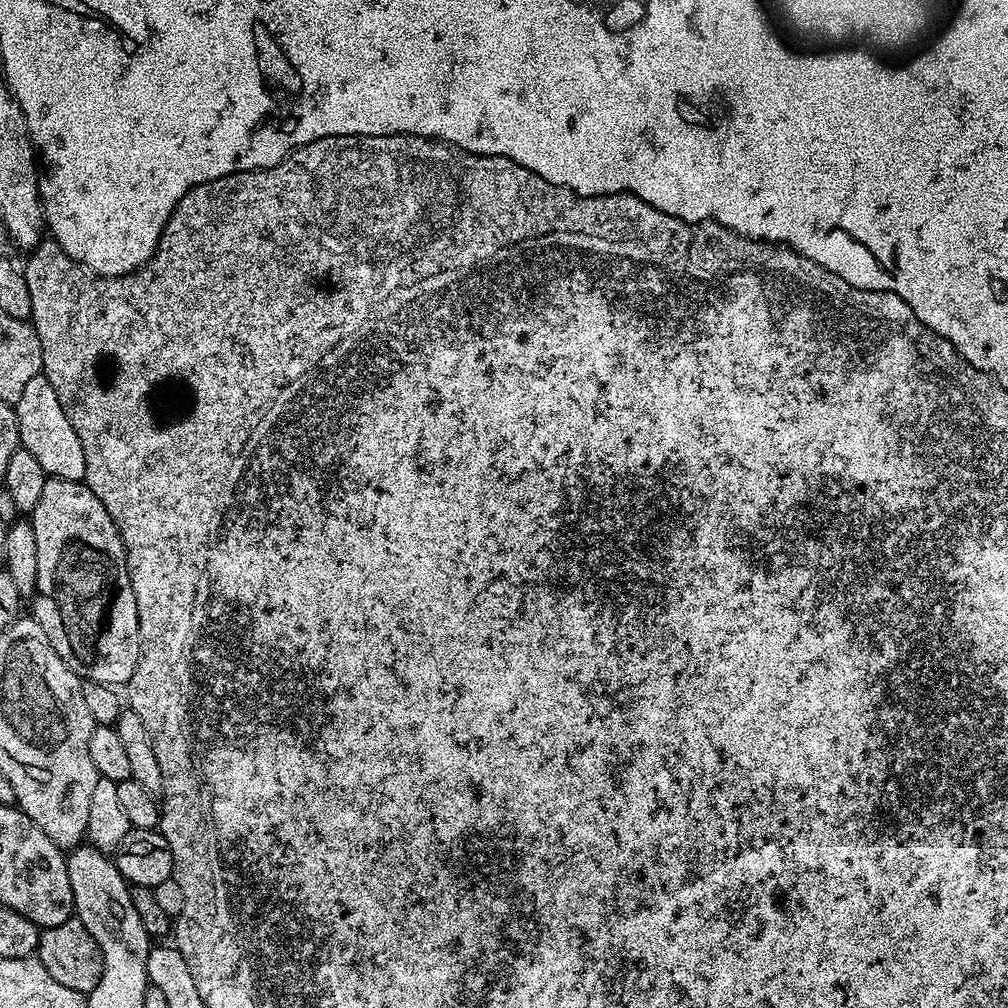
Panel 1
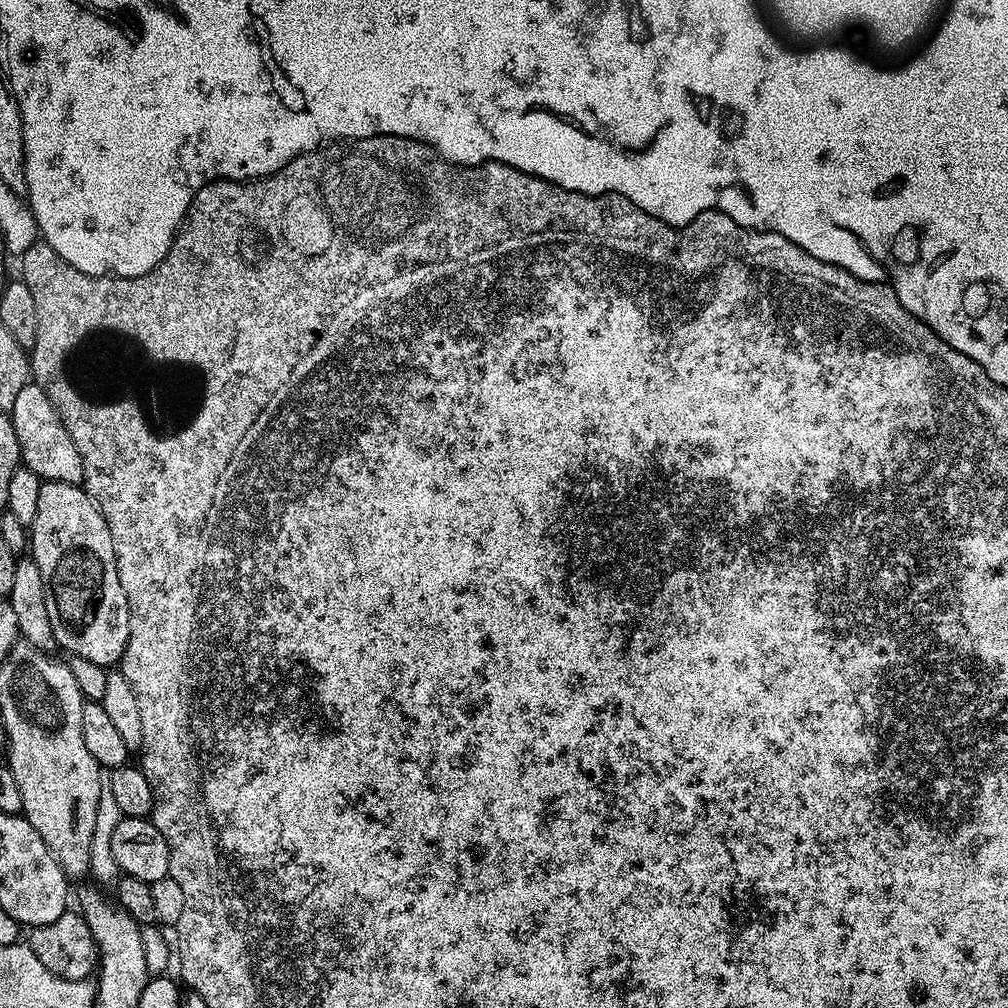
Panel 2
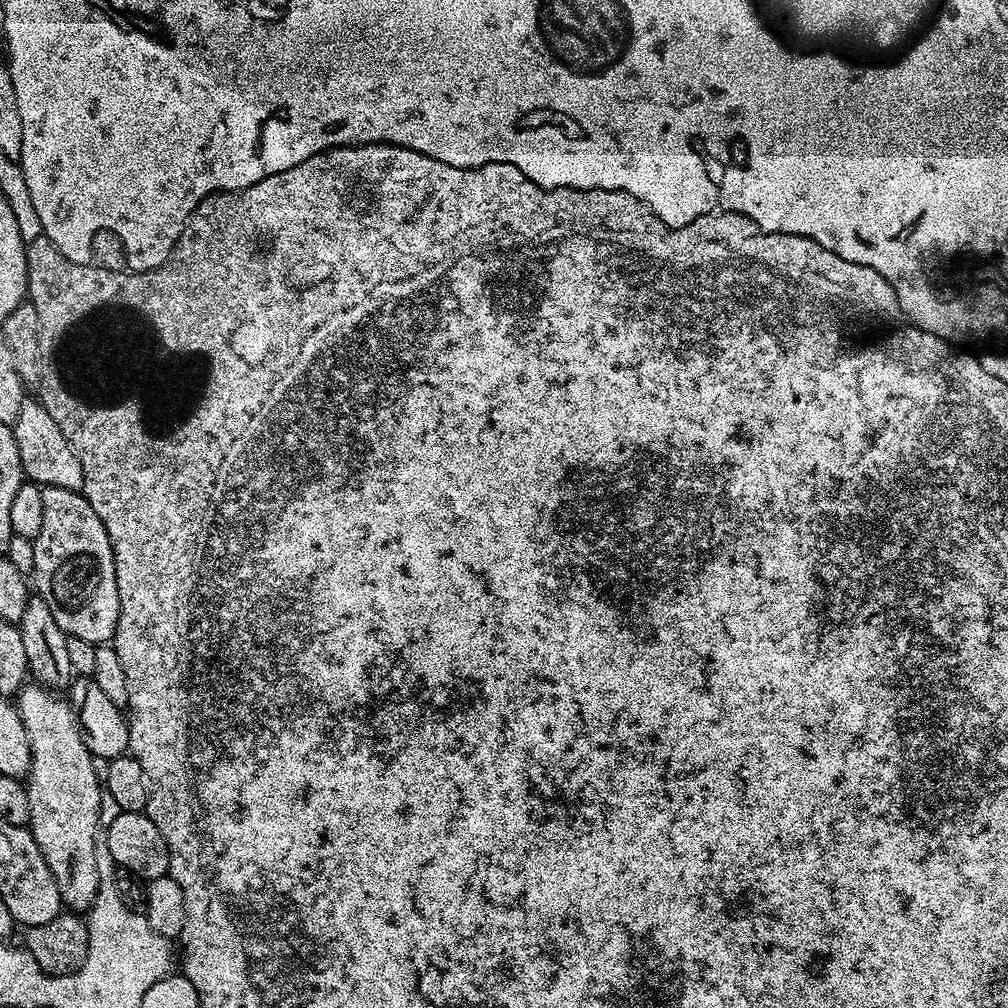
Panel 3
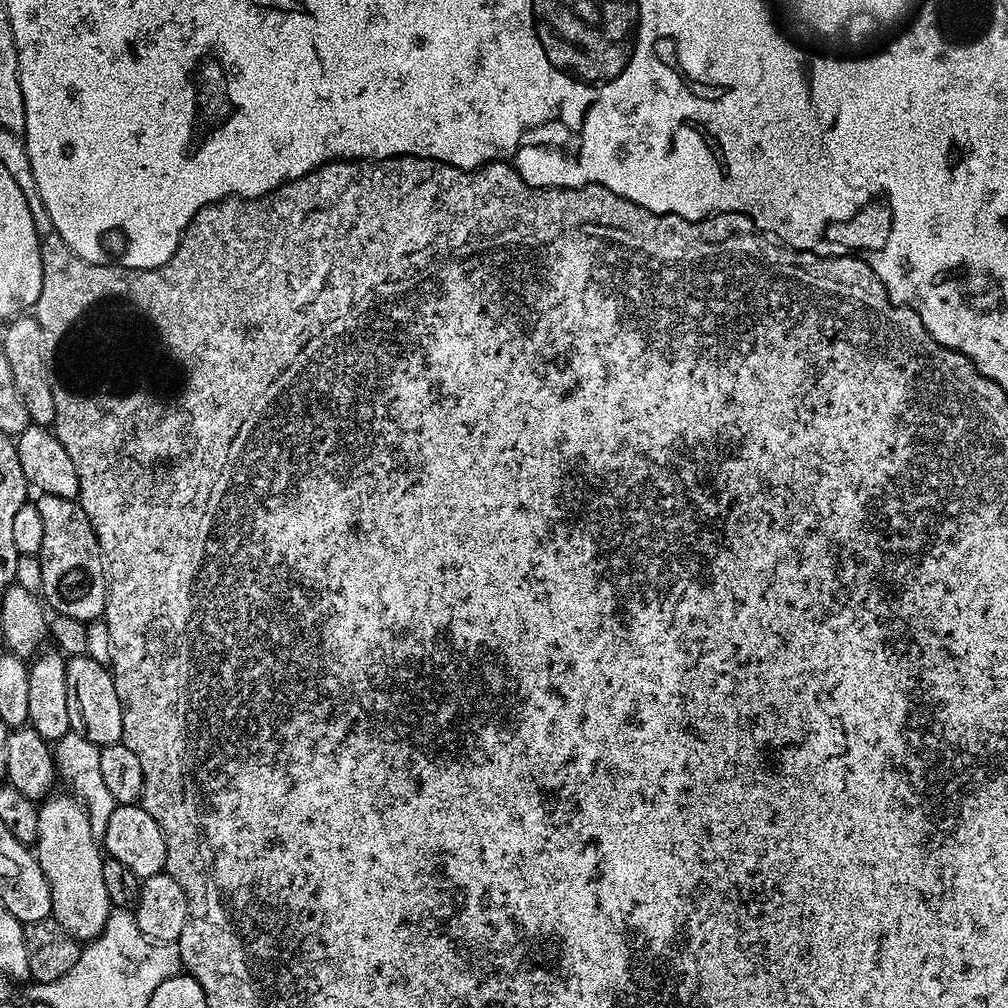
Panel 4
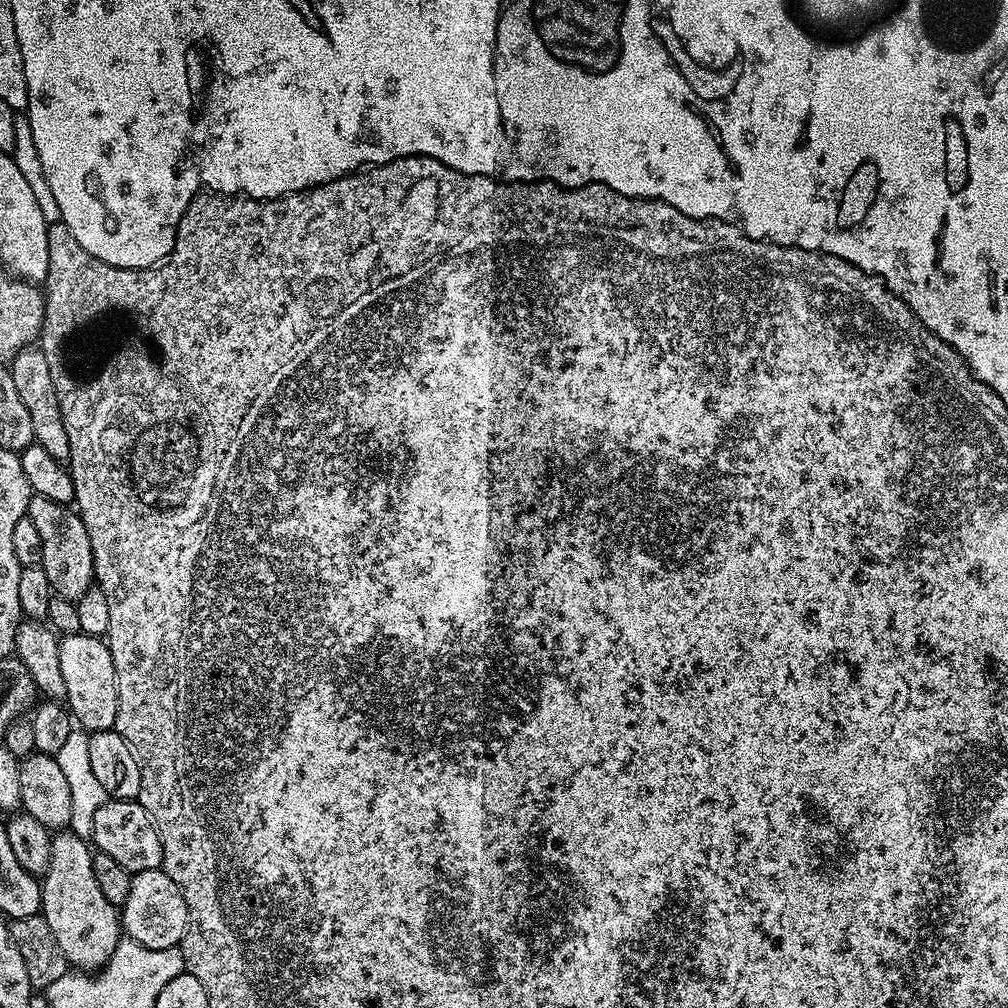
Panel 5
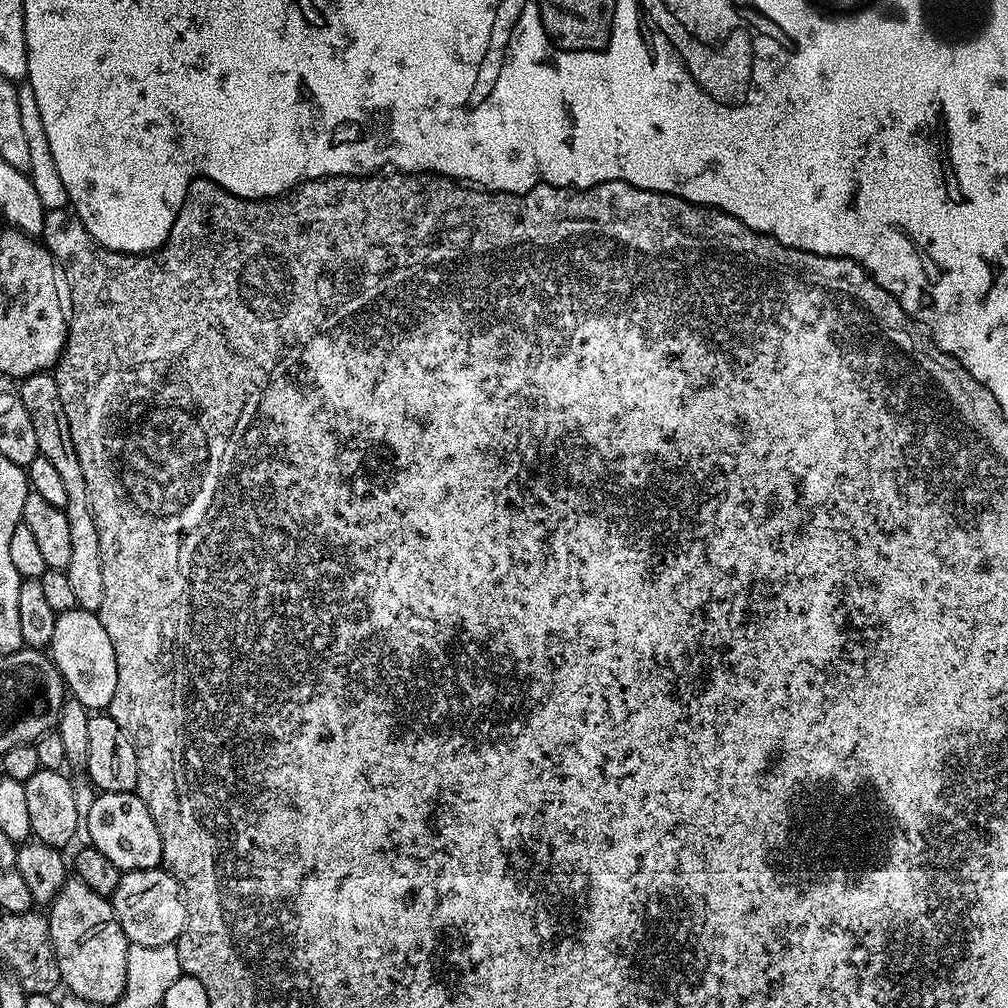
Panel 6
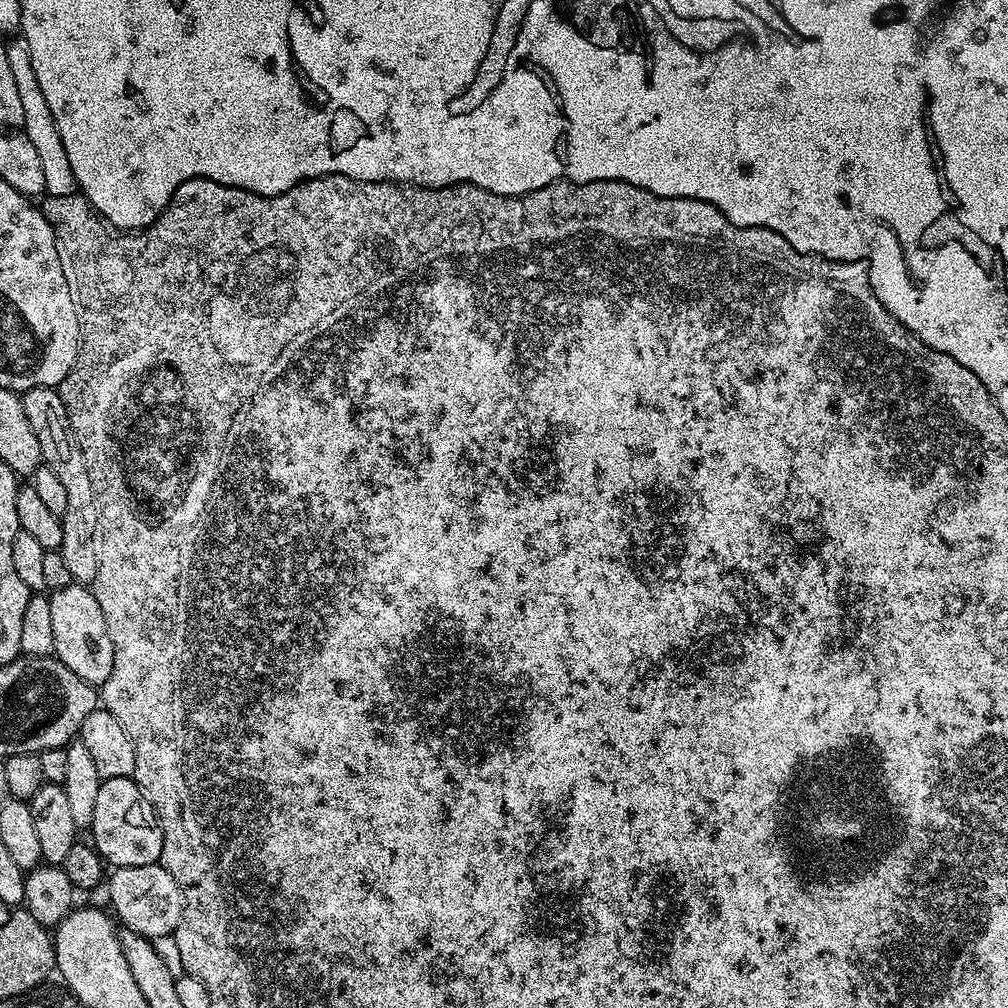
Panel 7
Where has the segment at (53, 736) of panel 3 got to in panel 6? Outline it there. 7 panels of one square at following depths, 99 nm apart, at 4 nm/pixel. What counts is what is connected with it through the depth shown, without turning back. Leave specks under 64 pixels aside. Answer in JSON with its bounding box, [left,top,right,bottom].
[47,878,129,1006]

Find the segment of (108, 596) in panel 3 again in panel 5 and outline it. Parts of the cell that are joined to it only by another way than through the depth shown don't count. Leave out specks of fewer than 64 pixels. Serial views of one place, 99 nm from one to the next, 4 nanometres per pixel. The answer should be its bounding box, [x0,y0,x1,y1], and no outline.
[28,494,96,601]

